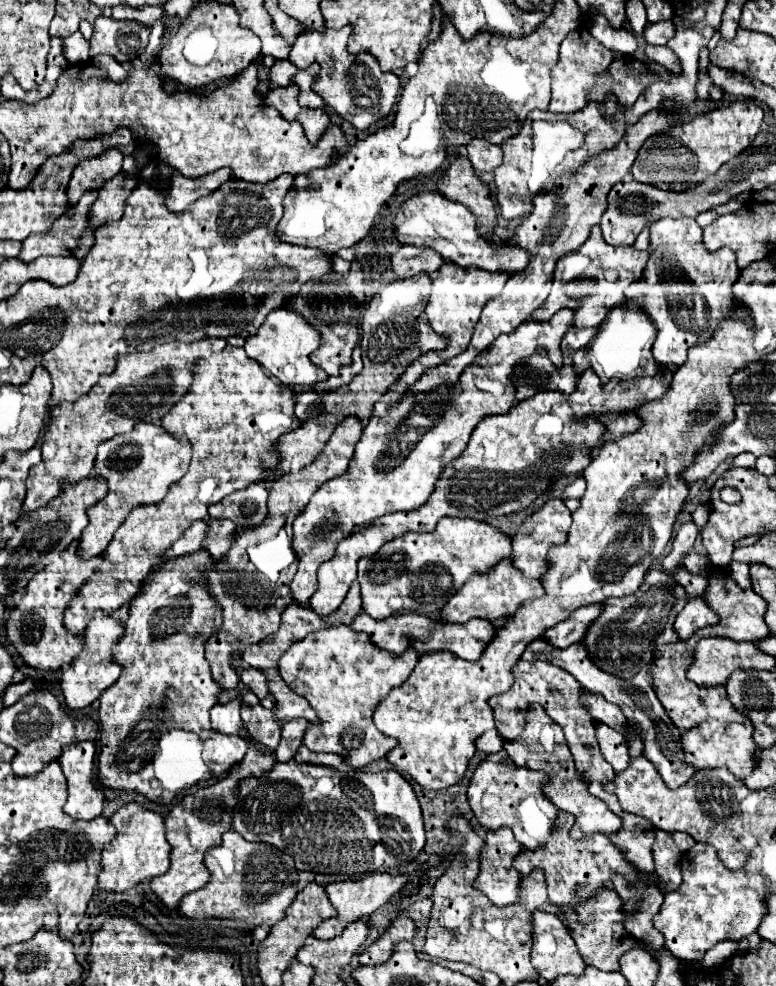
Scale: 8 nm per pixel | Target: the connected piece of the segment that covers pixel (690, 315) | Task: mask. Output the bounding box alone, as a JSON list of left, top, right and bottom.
[626,218,748,364]

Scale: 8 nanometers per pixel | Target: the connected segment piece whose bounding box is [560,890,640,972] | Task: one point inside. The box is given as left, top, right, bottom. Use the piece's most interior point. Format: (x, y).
(596, 927)

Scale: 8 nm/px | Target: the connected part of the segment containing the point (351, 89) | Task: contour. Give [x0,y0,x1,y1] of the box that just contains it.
[288,26,400,132]

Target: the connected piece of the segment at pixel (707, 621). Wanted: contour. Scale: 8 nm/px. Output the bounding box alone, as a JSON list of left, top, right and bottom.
[674,598,718,640]

